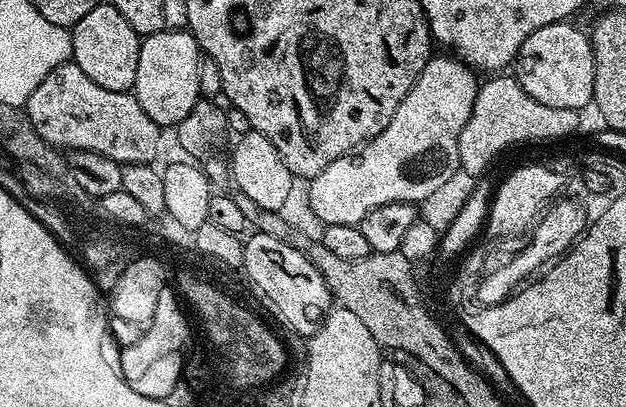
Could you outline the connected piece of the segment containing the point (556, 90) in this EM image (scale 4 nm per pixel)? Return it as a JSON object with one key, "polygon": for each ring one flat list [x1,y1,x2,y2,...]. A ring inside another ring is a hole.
{"polygon":[[573,22,548,24,535,30,535,34,523,42,517,52,515,75,519,86,523,86,523,90,535,98,535,102,543,102,543,106,588,109,593,103,595,82,593,44,588,35,584,31,581,33]]}

